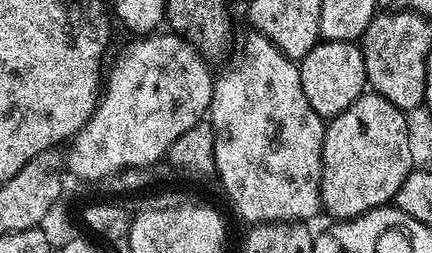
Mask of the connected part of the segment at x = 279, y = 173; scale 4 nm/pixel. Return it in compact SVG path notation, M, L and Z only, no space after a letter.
M246 32L213 82L207 119L215 134L215 176L221 179L234 210L250 225L313 222L323 212L321 159L326 121L311 110L311 102L303 94L298 61L284 56L263 34Z

